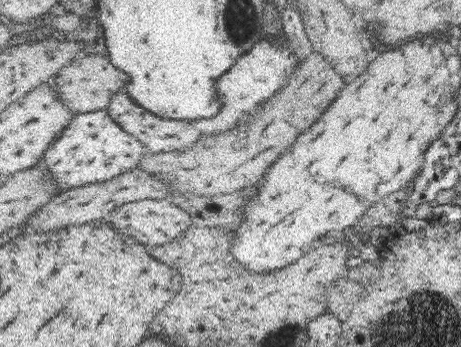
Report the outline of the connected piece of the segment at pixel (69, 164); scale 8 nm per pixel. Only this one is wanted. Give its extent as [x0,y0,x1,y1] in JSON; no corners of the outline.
[44,111,144,189]

